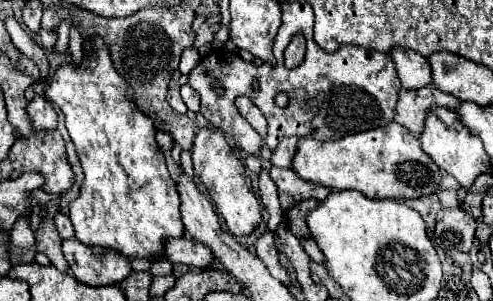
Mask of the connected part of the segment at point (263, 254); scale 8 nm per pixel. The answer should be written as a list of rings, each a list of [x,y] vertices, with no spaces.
[[[265,228],[265,232],[259,236],[259,240],[255,242],[255,248],[257,248],[257,256],[263,260],[263,264],[271,272],[271,276],[281,280],[283,284],[287,284],[289,276],[287,276],[287,270],[281,268],[281,264],[279,264],[277,250],[275,250],[275,244],[273,244],[273,232],[269,228]]]

